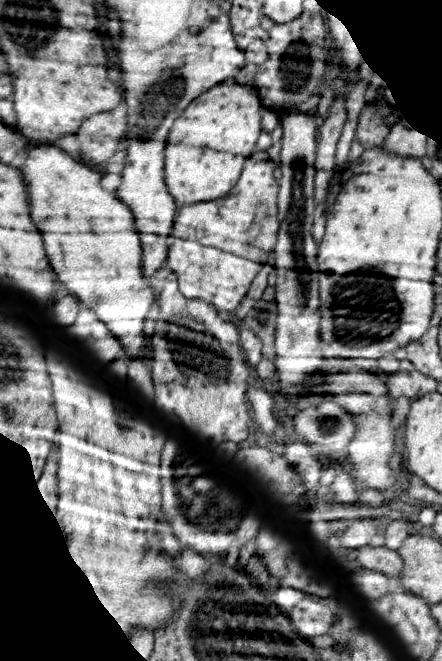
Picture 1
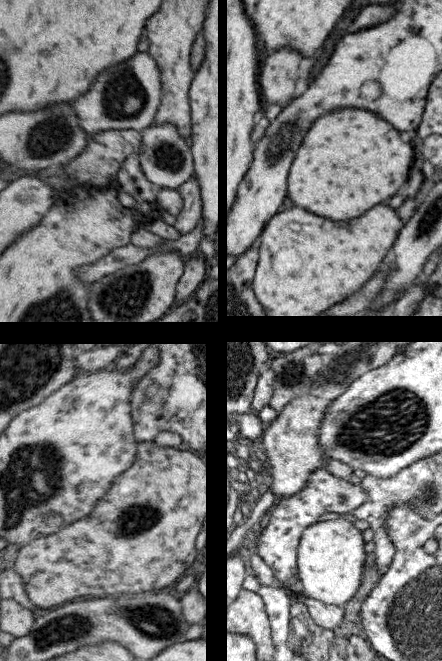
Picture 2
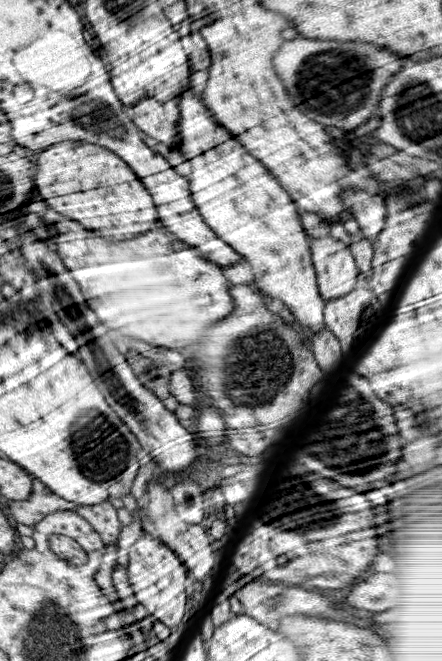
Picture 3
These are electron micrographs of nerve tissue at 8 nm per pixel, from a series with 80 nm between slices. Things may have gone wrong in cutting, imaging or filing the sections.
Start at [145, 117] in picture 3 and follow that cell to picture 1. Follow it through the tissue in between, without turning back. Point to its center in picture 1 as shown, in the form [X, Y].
[101, 134]

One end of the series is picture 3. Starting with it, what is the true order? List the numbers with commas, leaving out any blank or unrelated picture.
3, 1, 2

